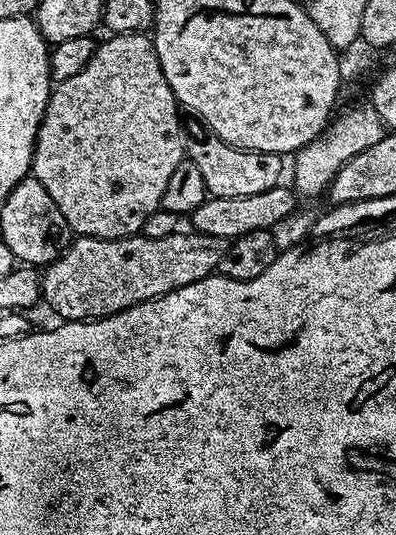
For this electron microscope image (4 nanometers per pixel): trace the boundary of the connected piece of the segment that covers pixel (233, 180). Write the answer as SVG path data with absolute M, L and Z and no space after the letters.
M191 120L188 125L186 157L200 170L206 184L206 192L211 197L235 197L236 195L256 195L268 191L283 180L281 153L252 153L249 149L238 149L229 145L206 128L201 121Z

